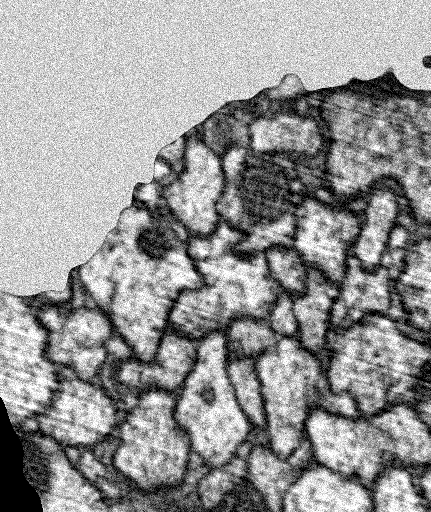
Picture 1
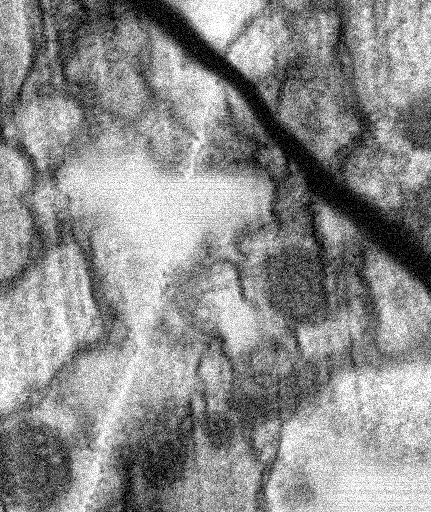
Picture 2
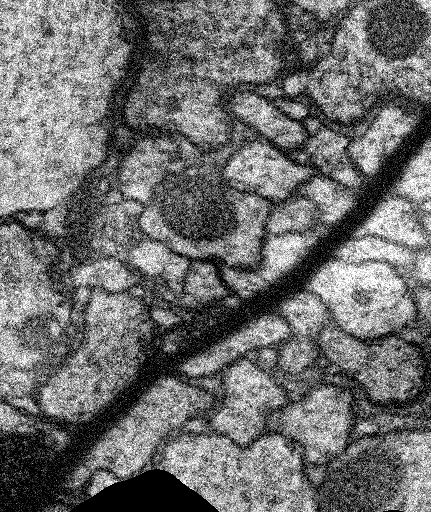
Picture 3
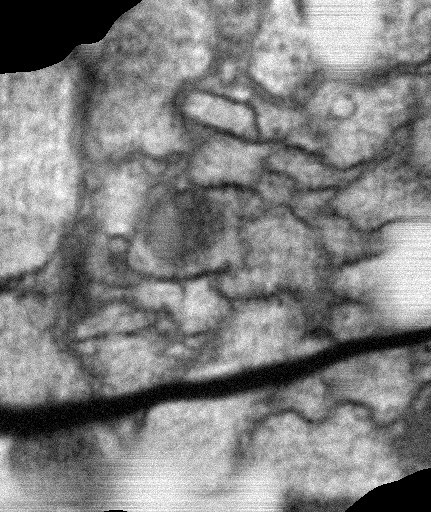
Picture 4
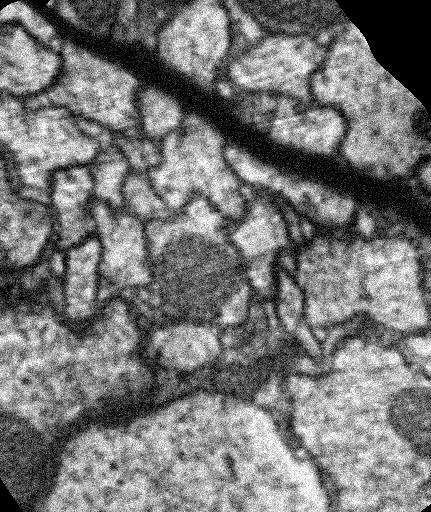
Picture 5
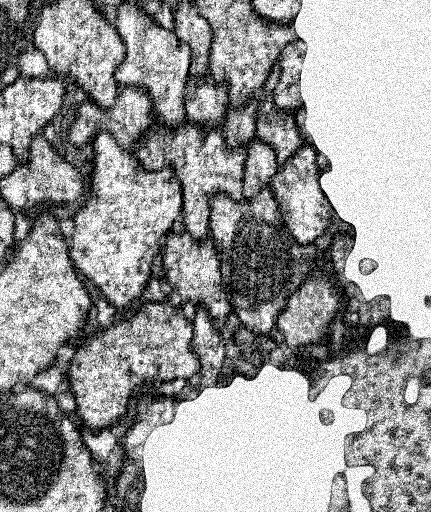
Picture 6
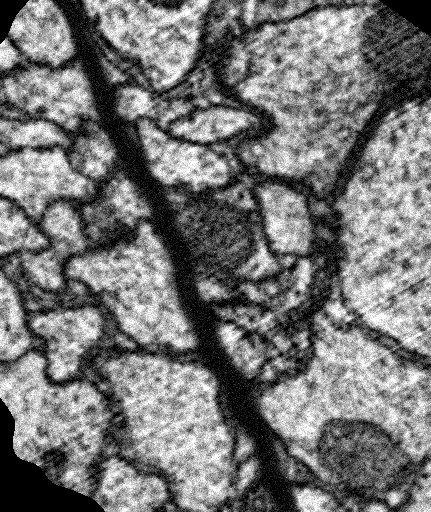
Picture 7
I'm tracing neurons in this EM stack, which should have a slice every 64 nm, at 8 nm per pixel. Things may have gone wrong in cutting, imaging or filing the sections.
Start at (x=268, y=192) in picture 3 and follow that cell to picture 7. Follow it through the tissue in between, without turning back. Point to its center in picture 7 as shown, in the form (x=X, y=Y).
(x=172, y=163)

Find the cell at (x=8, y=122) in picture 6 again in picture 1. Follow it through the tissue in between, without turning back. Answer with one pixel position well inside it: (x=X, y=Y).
(x=82, y=415)

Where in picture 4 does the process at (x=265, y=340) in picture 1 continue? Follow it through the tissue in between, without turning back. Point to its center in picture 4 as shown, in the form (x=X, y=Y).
(x=341, y=242)

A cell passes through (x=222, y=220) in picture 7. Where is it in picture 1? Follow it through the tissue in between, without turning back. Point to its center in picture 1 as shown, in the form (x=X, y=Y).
(x=262, y=190)

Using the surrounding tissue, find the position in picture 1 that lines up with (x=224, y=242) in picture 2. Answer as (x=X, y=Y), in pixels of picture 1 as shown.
(x=213, y=261)

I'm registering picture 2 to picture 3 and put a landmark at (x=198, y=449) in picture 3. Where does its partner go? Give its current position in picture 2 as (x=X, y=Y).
(x=12, y=238)

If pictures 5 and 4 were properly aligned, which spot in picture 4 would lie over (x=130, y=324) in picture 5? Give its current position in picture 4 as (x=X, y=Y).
(x=169, y=152)

